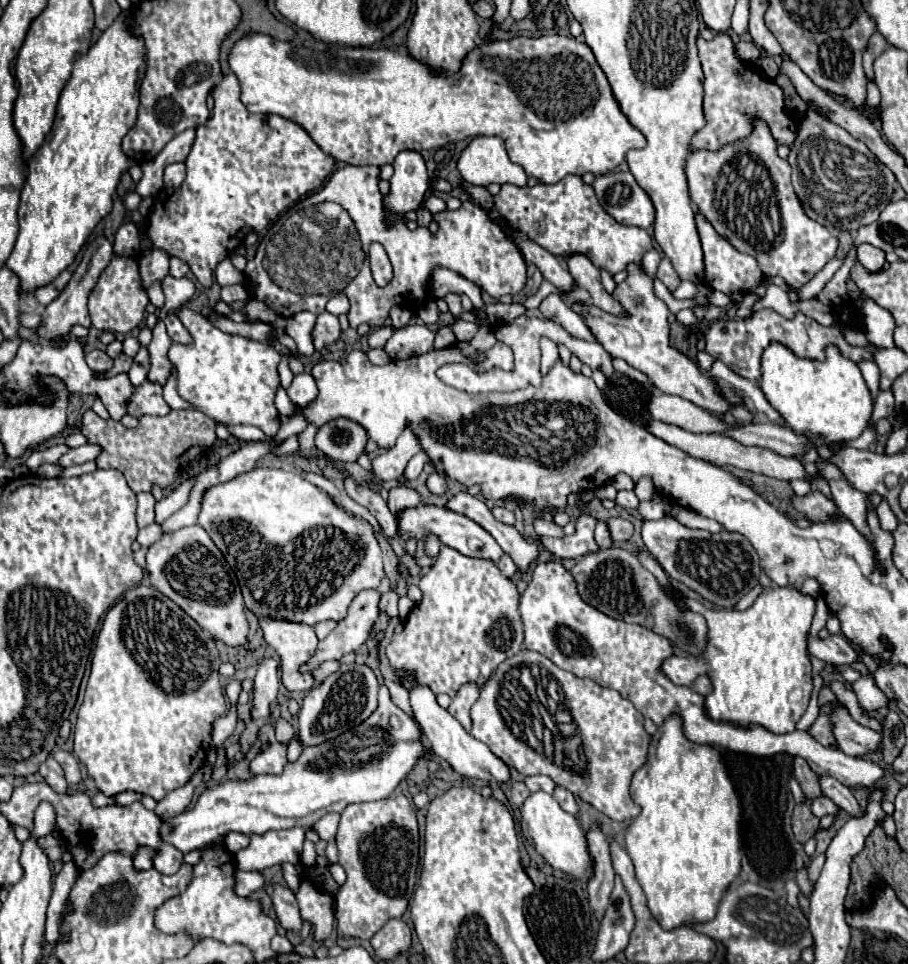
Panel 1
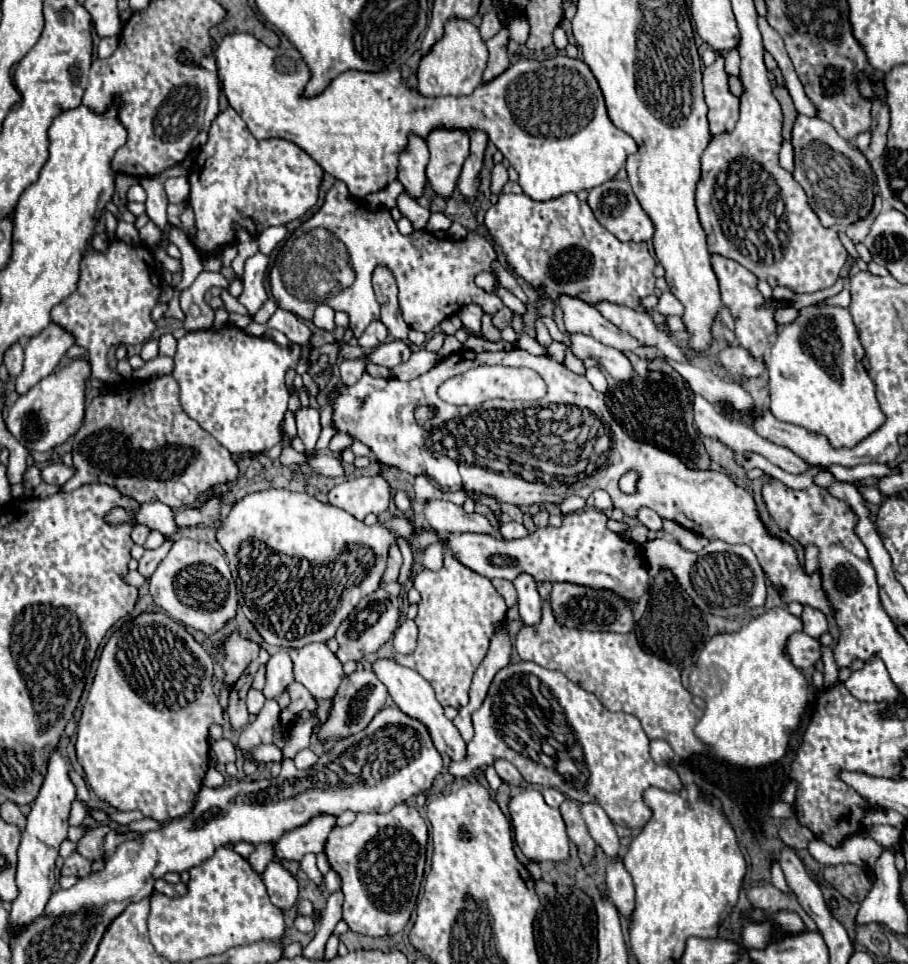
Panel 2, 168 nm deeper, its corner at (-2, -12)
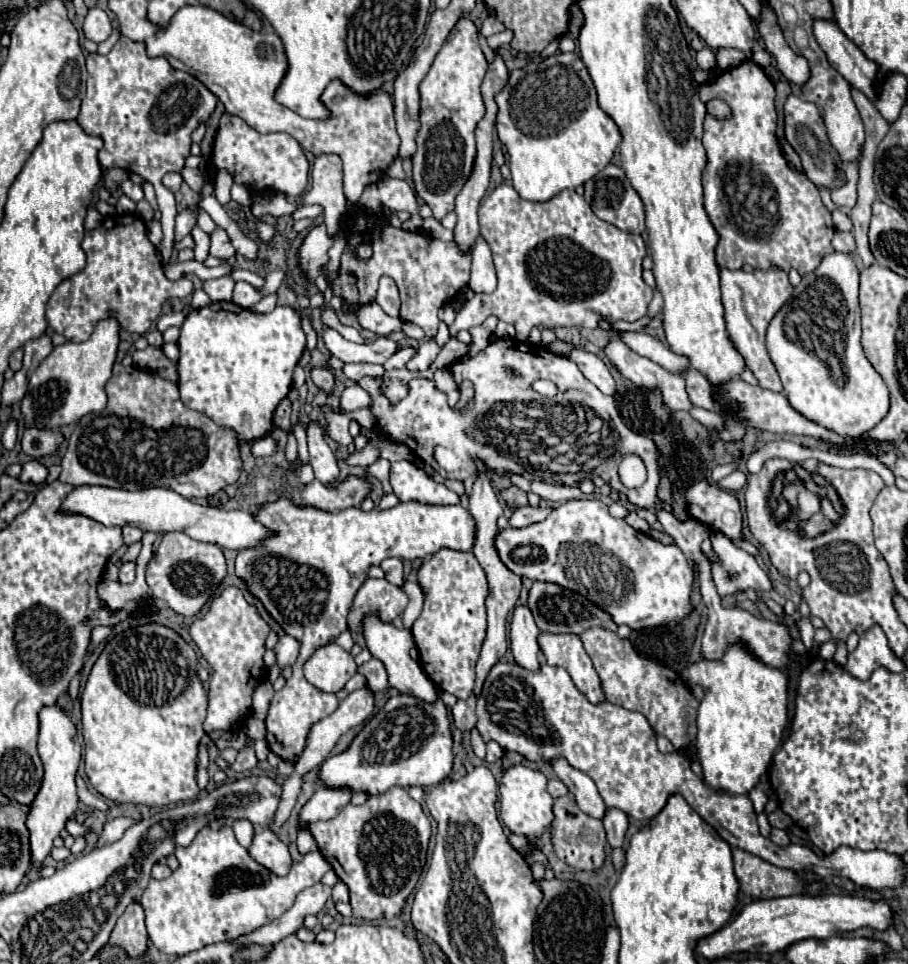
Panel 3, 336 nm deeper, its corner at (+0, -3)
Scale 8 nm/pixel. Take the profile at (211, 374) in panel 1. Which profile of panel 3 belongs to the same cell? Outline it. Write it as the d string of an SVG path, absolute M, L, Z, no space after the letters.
M213 303L209 307L195 309L185 317L177 345L181 351L177 363L177 385L181 401L189 409L207 415L219 427L231 429L239 441L257 441L271 433L275 407L283 397L287 397L293 385L293 369L305 349L305 333L301 329L299 315L291 307L277 305L275 311L257 315L235 303Z

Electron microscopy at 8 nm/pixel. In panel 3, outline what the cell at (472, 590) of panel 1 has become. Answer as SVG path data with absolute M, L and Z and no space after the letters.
M439 549L419 565L417 583L425 593L425 603L411 633L419 649L421 667L435 687L457 699L467 699L475 687L475 661L487 627L485 599L489 587L485 573L471 551Z

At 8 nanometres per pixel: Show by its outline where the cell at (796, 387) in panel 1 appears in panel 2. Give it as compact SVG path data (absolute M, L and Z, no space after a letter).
M811 304L801 308L799 316L791 324L785 324L777 334L777 342L771 346L769 358L765 360L771 392L769 410L781 422L803 426L809 432L825 434L835 448L857 446L885 422L885 414L881 412L875 398L875 384L863 366L863 356L865 350L847 308L829 304Z

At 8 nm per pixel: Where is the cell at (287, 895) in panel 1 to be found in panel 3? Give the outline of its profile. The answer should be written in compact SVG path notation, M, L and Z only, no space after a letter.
M263 829L263 831L255 833L253 843L249 847L249 855L259 865L263 865L265 869L269 869L271 873L275 873L279 877L287 875L291 865L293 865L291 855L287 851L287 845L281 843L279 837L269 829Z

